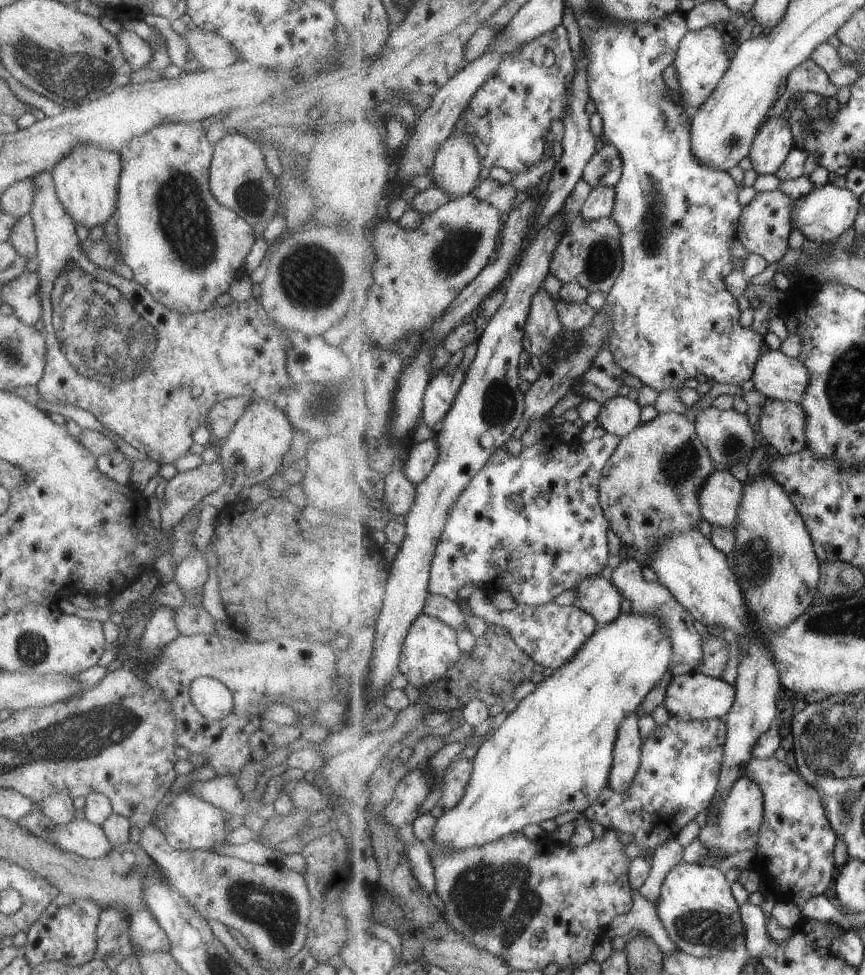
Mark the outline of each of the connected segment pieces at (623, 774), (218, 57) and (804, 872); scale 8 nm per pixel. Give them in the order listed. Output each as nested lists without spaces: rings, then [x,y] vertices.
[[[637,711],[632,712],[621,727],[619,738],[617,738],[613,770],[609,774],[609,785],[617,792],[629,790],[633,780],[637,778],[637,772],[641,770],[641,748],[644,741],[641,739],[639,730],[639,716]]]
[[[195,27],[189,29],[182,38],[187,42],[187,51],[193,54],[202,70],[222,69],[241,61],[237,52],[229,46],[229,42],[213,32]]]
[[[774,756],[767,760],[753,757],[741,776],[756,780],[765,794],[764,827],[755,853],[755,862],[763,868],[763,882],[777,901],[794,904],[803,918],[803,906],[829,890],[839,868],[835,864],[836,832],[823,808],[819,791]]]

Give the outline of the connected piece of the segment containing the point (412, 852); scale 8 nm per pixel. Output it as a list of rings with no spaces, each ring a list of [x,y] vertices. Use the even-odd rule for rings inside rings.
[[[417,839],[413,844],[407,845],[407,856],[409,856],[409,866],[413,870],[413,875],[421,883],[421,886],[427,891],[427,894],[436,895],[436,870],[428,848]]]

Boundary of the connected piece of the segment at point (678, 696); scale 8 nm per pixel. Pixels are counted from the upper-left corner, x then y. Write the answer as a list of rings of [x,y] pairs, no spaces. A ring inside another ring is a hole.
[[[700,672],[674,676],[667,690],[664,706],[669,714],[681,720],[709,720],[726,718],[735,704],[736,686],[722,678],[715,678]]]

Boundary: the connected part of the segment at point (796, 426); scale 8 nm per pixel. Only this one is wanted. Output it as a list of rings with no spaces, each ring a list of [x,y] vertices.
[[[768,398],[758,421],[762,436],[779,454],[793,454],[807,446],[807,414],[801,404]]]

